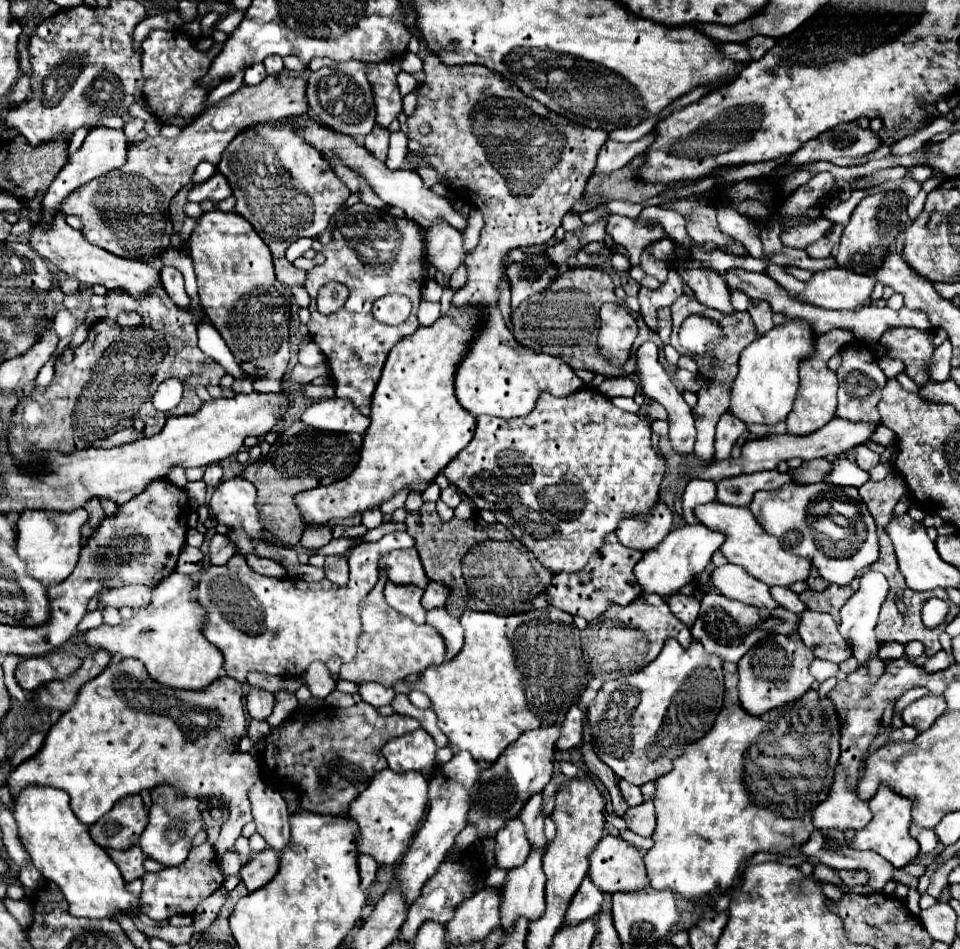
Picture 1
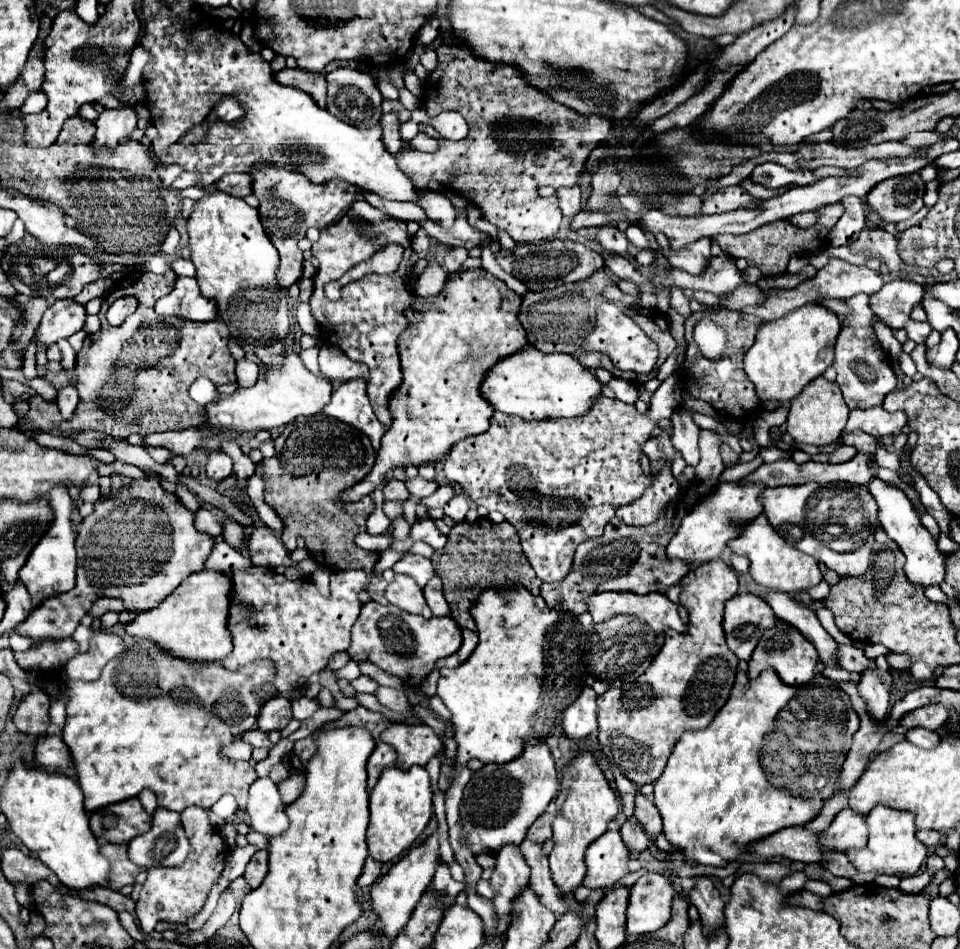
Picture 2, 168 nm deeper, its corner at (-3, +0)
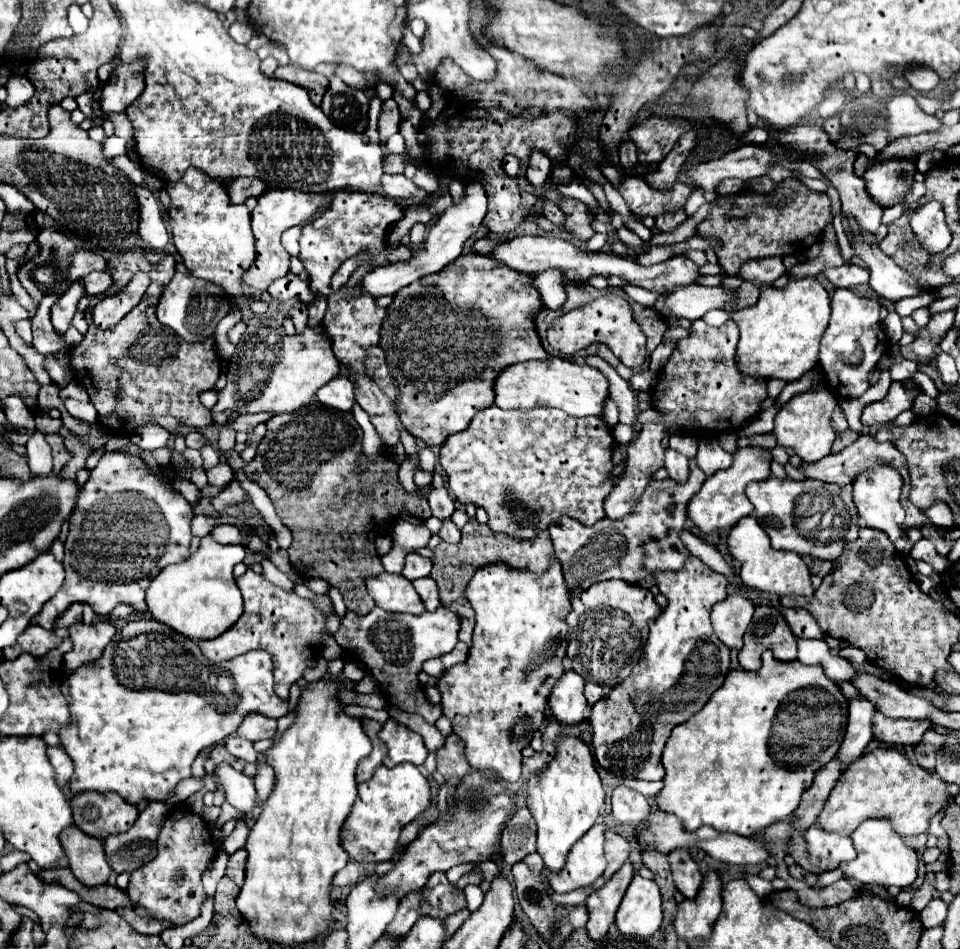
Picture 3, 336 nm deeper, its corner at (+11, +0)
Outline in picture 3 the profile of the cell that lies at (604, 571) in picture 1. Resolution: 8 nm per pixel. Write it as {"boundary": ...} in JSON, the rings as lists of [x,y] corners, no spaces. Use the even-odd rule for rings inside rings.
{"boundary":[[[689,460],[690,478],[686,484],[672,480],[652,480],[640,496],[634,512],[620,520],[604,518],[600,524],[584,526],[570,516],[562,516],[548,530],[554,542],[556,558],[562,562],[564,578],[570,590],[590,588],[596,582],[620,578],[630,584],[638,584],[652,576],[656,570],[678,570],[688,558],[678,532],[684,528],[686,504],[702,488],[706,474],[696,466],[696,460]]]}

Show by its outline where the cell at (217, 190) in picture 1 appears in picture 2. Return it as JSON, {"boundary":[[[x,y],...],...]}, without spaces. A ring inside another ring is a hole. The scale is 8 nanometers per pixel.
{"boundary":[[[226,174],[214,184],[216,190],[222,190],[236,198],[246,198],[250,194],[250,176],[248,174]]]}

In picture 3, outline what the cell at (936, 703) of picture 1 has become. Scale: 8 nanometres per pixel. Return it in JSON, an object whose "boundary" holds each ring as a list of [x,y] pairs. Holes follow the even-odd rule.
{"boundary":[[[876,712],[872,720],[874,738],[888,746],[916,746],[930,728],[930,720],[892,720]]]}

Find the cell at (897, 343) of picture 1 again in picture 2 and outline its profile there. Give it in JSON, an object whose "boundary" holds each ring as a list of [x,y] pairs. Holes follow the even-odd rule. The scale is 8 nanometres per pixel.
{"boundary":[[[892,280],[870,296],[872,312],[892,330],[904,328],[914,304],[922,300],[922,288],[908,280]]]}

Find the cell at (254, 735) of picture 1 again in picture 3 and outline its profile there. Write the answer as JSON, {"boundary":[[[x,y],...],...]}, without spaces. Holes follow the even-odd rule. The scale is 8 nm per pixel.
{"boundary":[[[230,736],[230,738],[224,742],[224,746],[228,748],[228,752],[230,752],[232,756],[236,756],[236,758],[240,758],[240,760],[244,760],[244,762],[256,762],[256,758],[258,758],[258,752],[254,750],[252,742],[250,742],[250,740],[244,740],[244,738],[240,738],[240,736]]]}

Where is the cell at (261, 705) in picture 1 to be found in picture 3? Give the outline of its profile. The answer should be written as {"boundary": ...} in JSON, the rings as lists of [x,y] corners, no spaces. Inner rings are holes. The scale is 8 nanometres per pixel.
{"boundary":[[[248,714],[244,718],[244,722],[240,724],[238,732],[236,732],[240,738],[246,738],[250,742],[256,742],[256,740],[272,740],[274,734],[276,734],[276,720],[272,718],[266,718],[266,716],[260,716],[260,714]]]}

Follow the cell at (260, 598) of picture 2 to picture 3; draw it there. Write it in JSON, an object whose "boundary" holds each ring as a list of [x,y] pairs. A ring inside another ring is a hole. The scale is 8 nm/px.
{"boundary":[[[248,568],[248,572],[238,578],[238,584],[244,596],[244,614],[222,636],[200,640],[198,644],[202,654],[210,662],[218,664],[250,650],[266,650],[274,660],[274,690],[282,700],[288,700],[290,686],[302,676],[306,662],[322,650],[322,632],[334,634],[338,630],[340,618],[334,612],[326,618],[310,600],[284,592],[280,586],[270,584],[264,576],[254,574],[252,568]]]}

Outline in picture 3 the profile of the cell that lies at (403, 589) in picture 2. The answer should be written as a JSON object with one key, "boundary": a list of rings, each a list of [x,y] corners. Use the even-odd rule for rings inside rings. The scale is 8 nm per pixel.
{"boundary":[[[382,572],[378,576],[370,576],[366,578],[366,588],[376,606],[386,612],[424,612],[424,604],[418,592],[414,592],[412,582],[400,574]]]}

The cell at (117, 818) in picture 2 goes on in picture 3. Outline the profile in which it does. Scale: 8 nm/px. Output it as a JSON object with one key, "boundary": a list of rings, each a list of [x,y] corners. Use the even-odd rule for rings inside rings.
{"boundary":[[[84,792],[70,800],[74,824],[88,836],[104,840],[110,834],[128,832],[138,818],[136,806],[128,804],[116,792]]]}

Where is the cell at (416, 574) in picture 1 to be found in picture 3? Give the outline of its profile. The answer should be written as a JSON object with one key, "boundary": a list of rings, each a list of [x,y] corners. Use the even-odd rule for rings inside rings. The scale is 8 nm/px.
{"boundary":[[[412,552],[406,556],[406,566],[402,570],[402,574],[408,580],[416,580],[416,578],[424,578],[432,572],[432,560],[430,558],[422,558],[418,552]]]}

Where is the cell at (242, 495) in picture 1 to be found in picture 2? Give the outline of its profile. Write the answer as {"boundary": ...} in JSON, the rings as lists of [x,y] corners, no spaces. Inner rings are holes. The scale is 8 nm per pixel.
{"boundary":[[[234,442],[234,444],[226,444],[226,448],[222,448],[222,452],[226,452],[226,454],[230,454],[230,458],[232,458],[232,462],[234,462],[234,474],[236,474],[236,486],[238,488],[246,488],[246,484],[248,484],[248,478],[254,474],[254,462],[246,456],[246,454],[242,454],[242,450],[240,450],[240,446]]]}

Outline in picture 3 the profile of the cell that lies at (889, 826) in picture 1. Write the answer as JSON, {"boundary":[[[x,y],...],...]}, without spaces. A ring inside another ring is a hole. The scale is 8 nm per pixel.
{"boundary":[[[866,820],[852,832],[852,842],[858,852],[856,860],[842,864],[842,872],[854,878],[862,886],[882,886],[890,888],[896,886],[900,890],[910,888],[918,876],[918,854],[914,848],[908,848],[904,840],[892,830],[888,820]]]}

